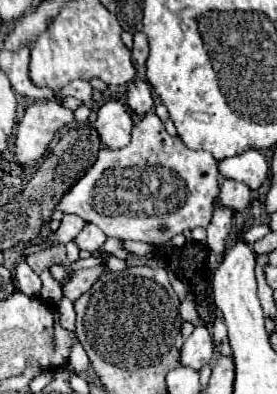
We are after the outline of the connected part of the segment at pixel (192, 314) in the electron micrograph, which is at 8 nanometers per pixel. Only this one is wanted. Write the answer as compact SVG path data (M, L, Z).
M187 290L185 298L181 300L179 312L181 312L181 318L185 322L191 322L191 324L197 324L199 322L199 314L197 314L197 306L195 306L195 294L191 290Z

